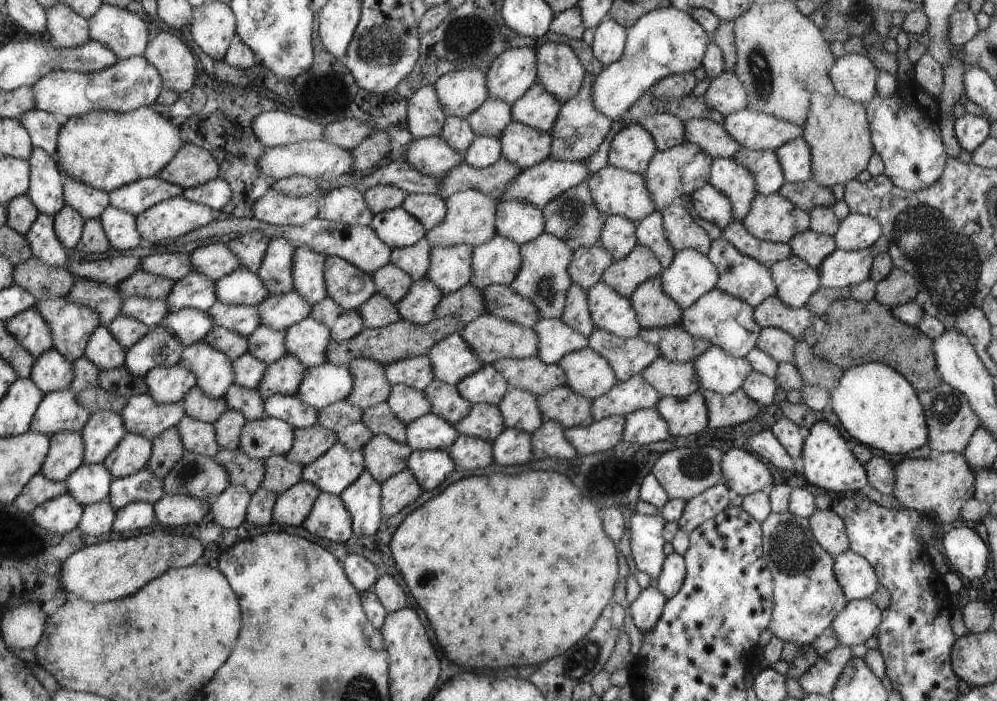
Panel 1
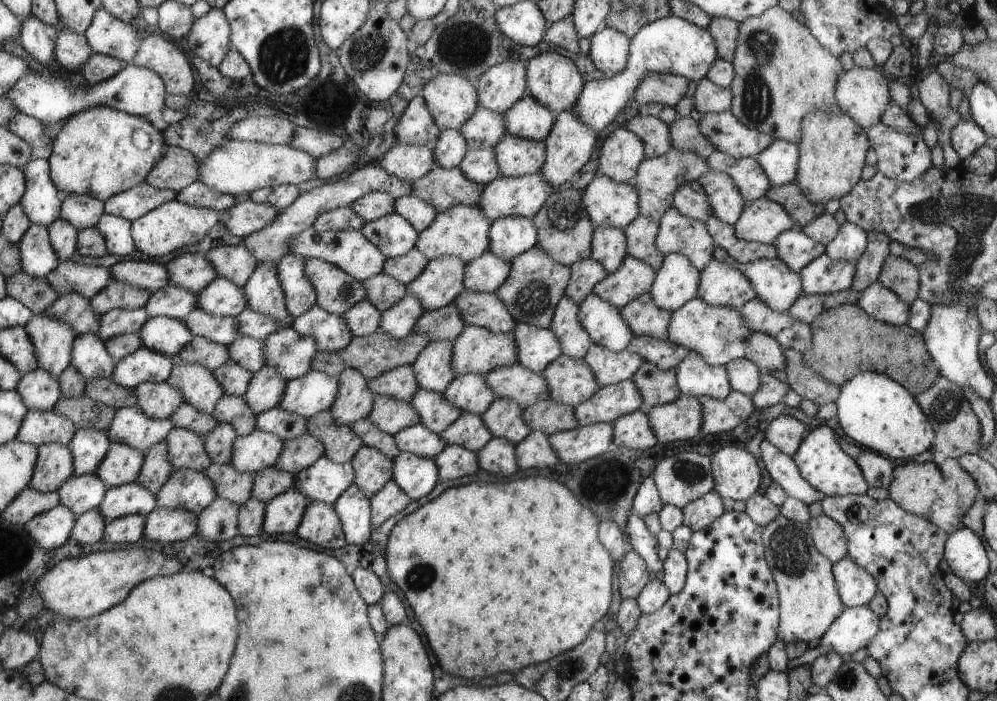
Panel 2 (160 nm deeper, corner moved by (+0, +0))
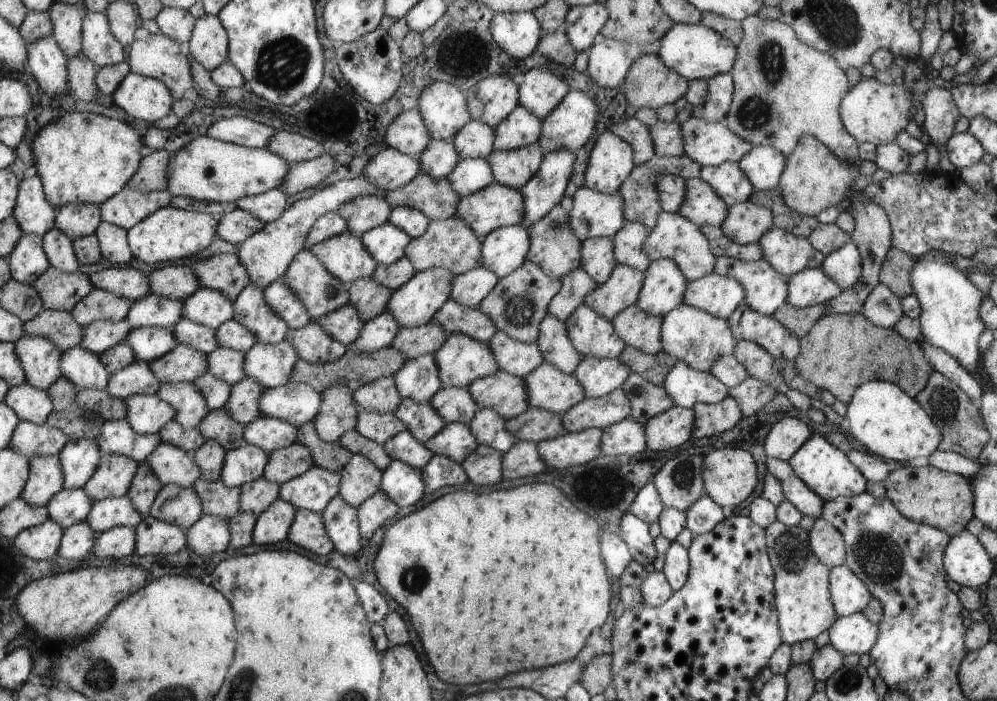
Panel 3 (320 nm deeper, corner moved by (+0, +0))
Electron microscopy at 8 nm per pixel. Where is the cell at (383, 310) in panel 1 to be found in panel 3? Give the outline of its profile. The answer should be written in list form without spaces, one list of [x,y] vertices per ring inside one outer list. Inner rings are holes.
[[[350,304],[320,319],[315,319],[315,322],[336,341],[346,346],[359,337],[360,329],[364,324],[358,316],[358,311]]]

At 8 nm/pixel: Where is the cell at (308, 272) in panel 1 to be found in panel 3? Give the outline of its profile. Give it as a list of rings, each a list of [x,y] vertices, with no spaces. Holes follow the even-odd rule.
[[[285,274],[278,280],[272,281],[263,290],[264,300],[277,318],[281,318],[290,329],[304,328],[312,321],[303,302],[291,291],[286,284]]]

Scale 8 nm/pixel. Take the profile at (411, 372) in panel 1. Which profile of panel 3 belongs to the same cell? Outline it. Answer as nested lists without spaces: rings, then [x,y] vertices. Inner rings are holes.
[[[392,377],[365,384],[351,394],[355,409],[377,413],[394,413],[403,399]]]

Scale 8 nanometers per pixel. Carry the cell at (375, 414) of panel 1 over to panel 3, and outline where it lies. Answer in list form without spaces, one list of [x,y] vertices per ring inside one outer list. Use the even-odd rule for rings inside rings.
[[[356,429],[345,432],[337,443],[344,447],[352,455],[360,455],[367,458],[374,466],[381,471],[392,464],[391,456],[388,456],[383,445],[376,444],[367,438],[364,438]]]

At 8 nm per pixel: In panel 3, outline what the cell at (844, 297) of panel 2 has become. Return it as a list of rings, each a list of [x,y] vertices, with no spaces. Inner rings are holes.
[[[787,302],[775,312],[774,318],[782,324],[787,331],[802,340],[805,334],[812,328],[812,325],[827,312],[824,305],[796,308]]]

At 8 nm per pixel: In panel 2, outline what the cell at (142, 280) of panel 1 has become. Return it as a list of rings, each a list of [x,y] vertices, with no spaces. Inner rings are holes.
[[[112,279],[90,302],[95,312],[103,315],[114,309],[131,311],[144,307],[151,294],[148,290]]]

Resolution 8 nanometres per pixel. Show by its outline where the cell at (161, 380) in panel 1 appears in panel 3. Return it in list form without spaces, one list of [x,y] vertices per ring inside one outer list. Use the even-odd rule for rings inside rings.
[[[133,394],[125,403],[127,417],[124,420],[140,434],[157,434],[176,416],[176,408],[158,395]]]

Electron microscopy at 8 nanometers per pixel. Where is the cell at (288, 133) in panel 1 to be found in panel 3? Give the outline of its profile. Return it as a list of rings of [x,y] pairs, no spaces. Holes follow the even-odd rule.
[[[222,117],[208,127],[206,135],[225,143],[266,149],[276,130],[268,125],[242,117]]]

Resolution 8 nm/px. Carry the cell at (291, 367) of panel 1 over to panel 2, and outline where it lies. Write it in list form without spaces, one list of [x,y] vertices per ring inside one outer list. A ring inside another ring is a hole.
[[[262,365],[260,370],[253,373],[243,399],[249,404],[255,417],[261,412],[278,407],[287,388],[287,380],[280,376],[276,369]]]

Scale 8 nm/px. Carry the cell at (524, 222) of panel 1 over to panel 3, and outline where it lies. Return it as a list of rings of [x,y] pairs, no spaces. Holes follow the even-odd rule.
[[[520,225],[497,228],[482,238],[480,265],[487,266],[501,279],[514,272],[531,250],[528,231]]]

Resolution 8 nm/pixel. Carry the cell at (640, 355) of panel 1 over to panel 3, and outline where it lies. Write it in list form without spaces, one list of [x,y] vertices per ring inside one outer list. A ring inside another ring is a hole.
[[[583,357],[577,370],[572,374],[582,382],[586,398],[597,399],[620,389],[630,373],[631,368],[618,359]]]

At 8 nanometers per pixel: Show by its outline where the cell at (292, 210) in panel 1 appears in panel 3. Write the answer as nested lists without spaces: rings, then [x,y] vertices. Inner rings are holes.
[[[236,208],[221,216],[218,238],[238,246],[249,236],[261,231],[265,224],[263,220],[256,218],[253,214]]]

